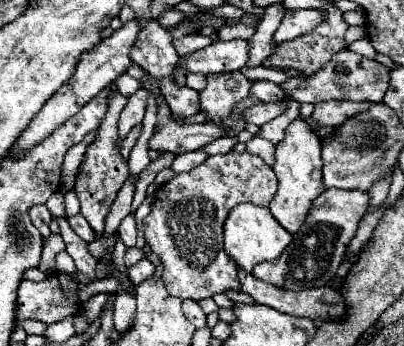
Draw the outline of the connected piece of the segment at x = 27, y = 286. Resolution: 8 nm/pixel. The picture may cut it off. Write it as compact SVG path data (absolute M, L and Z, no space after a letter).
M66 273L50 275L42 283L22 281L18 287L18 315L22 319L38 319L56 323L80 311L76 283Z

